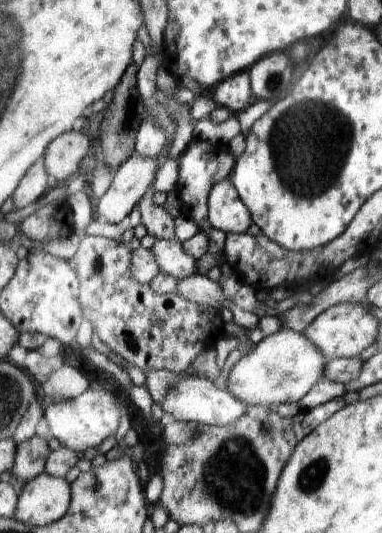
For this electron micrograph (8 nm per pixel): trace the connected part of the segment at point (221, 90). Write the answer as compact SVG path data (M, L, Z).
M239 72L238 75L229 76L209 92L218 105L232 112L243 112L256 100L249 72Z

